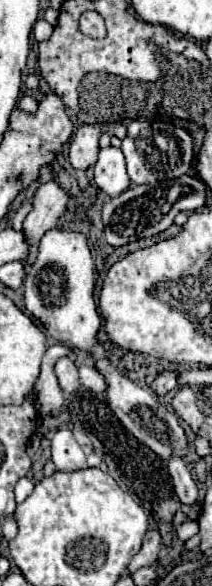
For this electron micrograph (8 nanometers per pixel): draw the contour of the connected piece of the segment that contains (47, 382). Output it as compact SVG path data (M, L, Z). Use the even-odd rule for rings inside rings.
M52 345L52 347L48 347L48 351L42 359L42 373L40 373L36 387L34 387L34 393L32 393L40 417L54 415L64 403L62 389L60 389L56 375L54 375L54 365L60 357L66 357L66 355L70 355L70 347Z

